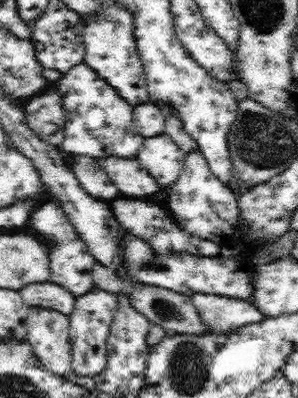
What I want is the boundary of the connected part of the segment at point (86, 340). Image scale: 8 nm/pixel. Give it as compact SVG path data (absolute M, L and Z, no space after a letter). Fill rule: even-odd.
M94 286L86 295L75 300L74 308L69 314L71 337L72 372L78 377L98 376L107 365L107 337L117 308L116 294L106 292Z

